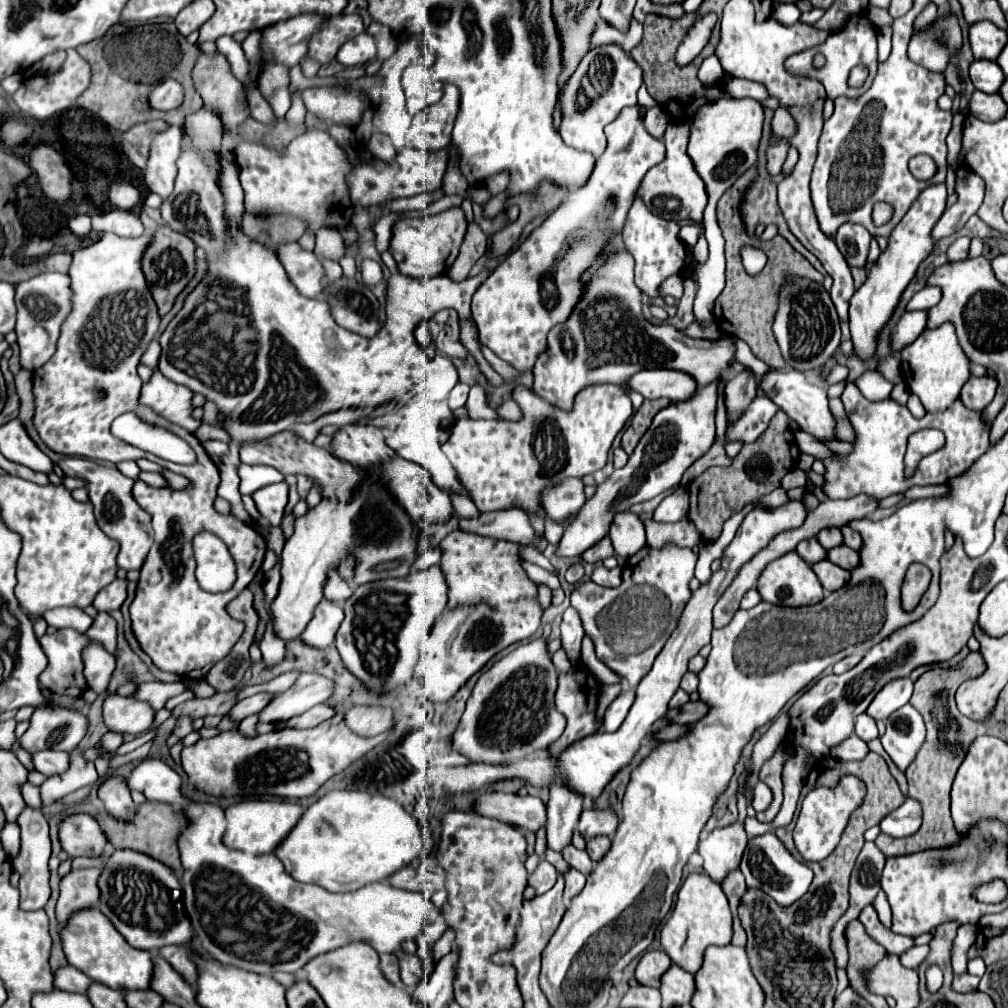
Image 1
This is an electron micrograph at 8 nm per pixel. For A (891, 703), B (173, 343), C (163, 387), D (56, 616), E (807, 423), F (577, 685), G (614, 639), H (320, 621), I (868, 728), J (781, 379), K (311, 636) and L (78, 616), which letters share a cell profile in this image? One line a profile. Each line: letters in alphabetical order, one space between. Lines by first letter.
A
B
C
D L
E J
F
G
H K
I

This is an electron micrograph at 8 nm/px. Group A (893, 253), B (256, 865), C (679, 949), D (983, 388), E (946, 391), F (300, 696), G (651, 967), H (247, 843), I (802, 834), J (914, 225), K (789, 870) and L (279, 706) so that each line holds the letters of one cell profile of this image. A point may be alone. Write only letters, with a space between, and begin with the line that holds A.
A J
B
C
D
E
F L
G
H
I
K

